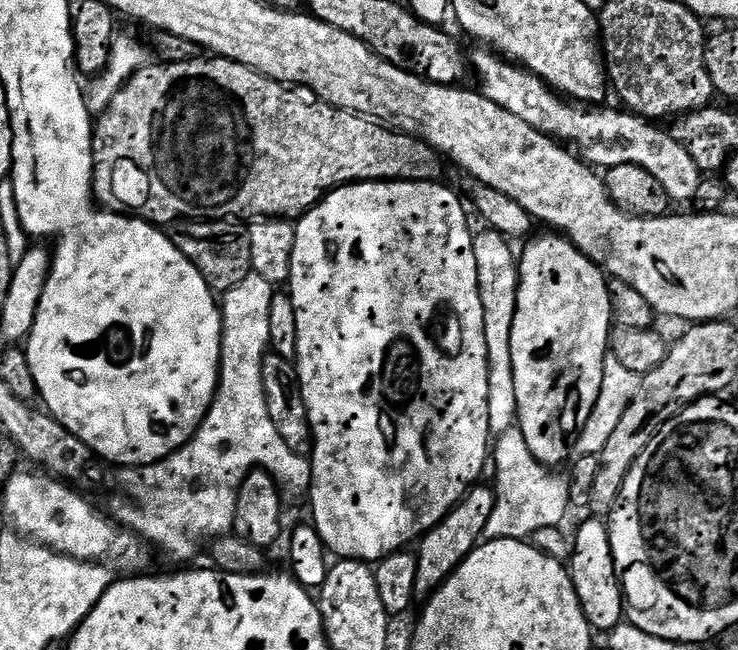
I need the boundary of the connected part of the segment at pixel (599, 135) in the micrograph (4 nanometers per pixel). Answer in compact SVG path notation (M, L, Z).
M491 50L480 51L484 52L471 53L470 64L474 76L476 72L480 79L479 91L490 98L490 102L498 102L498 106L502 106L502 110L510 110L510 114L518 114L522 122L530 122L530 126L542 134L569 145L577 144L580 147L579 155L597 169L607 170L614 166L637 164L642 166L642 170L654 174L658 182L662 182L669 201L695 201L699 197L702 173L694 158L690 158L687 150L672 137L671 131L664 129L663 132L660 129L663 127L642 116L633 116L631 112L619 107L585 106L573 102L549 88L545 80L539 80L527 68L522 68Z

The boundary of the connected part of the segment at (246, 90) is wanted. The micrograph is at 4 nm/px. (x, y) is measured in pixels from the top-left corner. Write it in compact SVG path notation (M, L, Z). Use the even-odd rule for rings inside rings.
M201 58L190 62L152 62L133 74L114 94L110 106L105 112L99 113L92 134L92 162L94 175L90 185L96 191L95 199L105 209L133 218L146 220L157 226L167 226L178 220L227 220L229 218L299 218L319 204L334 188L343 184L359 184L362 180L415 180L417 182L436 182L444 172L445 161L435 148L425 140L415 140L404 132L398 132L379 120L371 120L368 116L359 116L357 112L347 112L341 108L330 106L325 100L317 100L315 96L304 90L282 84L279 80L271 80L253 68L247 68L233 60L223 58Z

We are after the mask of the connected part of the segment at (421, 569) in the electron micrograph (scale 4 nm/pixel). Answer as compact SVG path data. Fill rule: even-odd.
M473 486L468 493L462 497L454 508L438 522L418 541L418 549L415 553L418 574L416 575L416 595L420 598L427 598L442 587L454 574L454 570L476 547L485 539L484 531L486 522L490 522L490 514L494 514L494 502L496 493L491 487L480 488Z

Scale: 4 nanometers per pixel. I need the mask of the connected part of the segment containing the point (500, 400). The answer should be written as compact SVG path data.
M491 230L477 231L474 236L474 258L478 258L478 282L482 294L482 314L486 322L486 354L488 355L488 381L490 382L490 430L499 434L510 430L517 423L516 407L518 398L514 398L514 362L510 358L510 334L514 330L514 312L518 306L518 282L520 265L517 253L512 253L513 245L501 232Z

